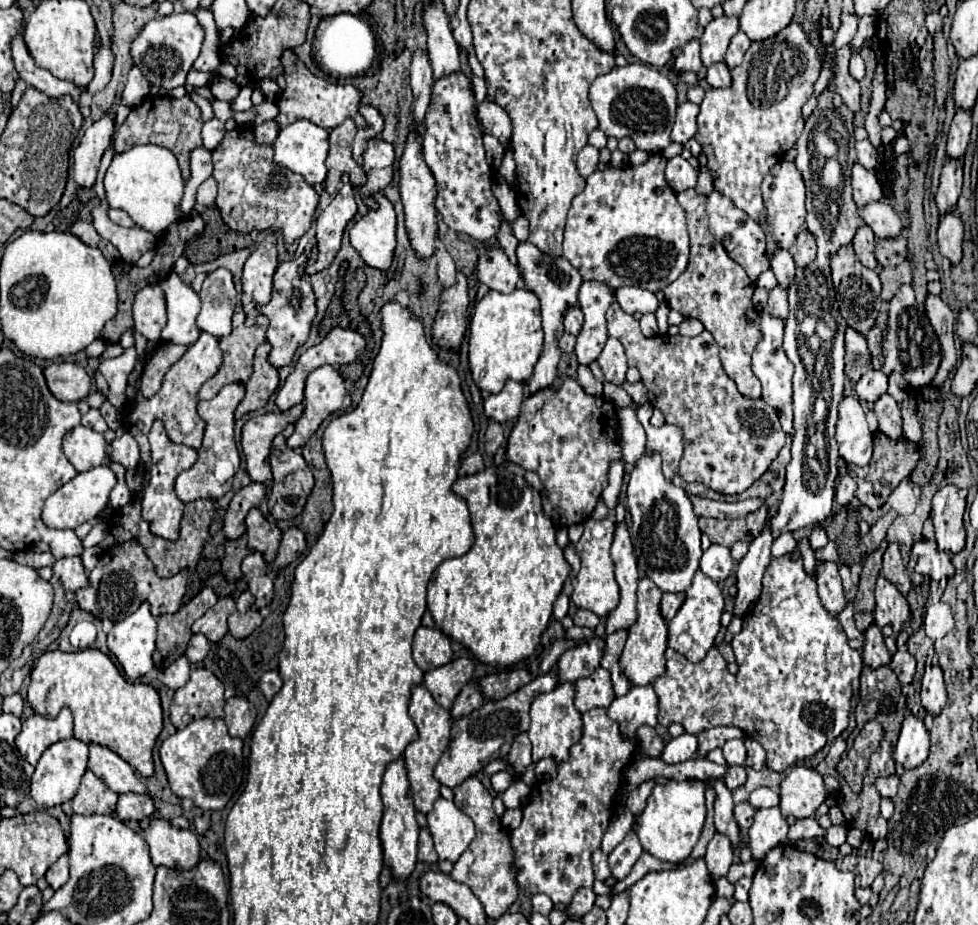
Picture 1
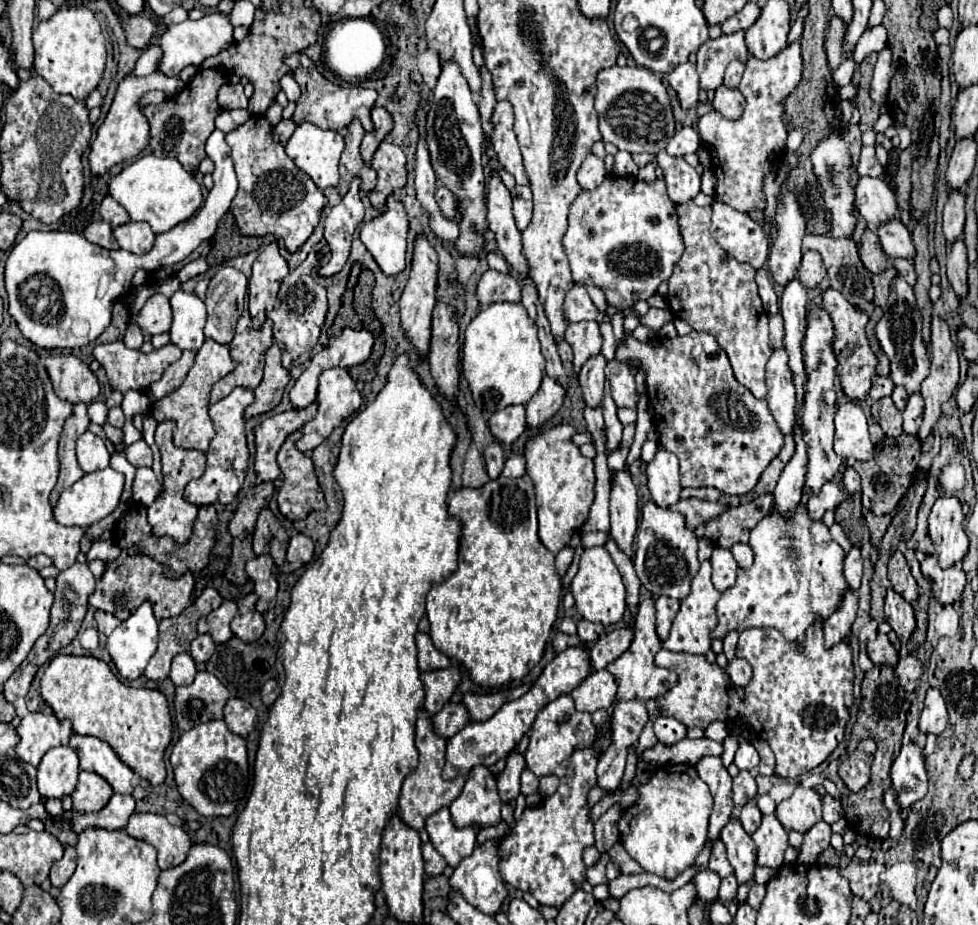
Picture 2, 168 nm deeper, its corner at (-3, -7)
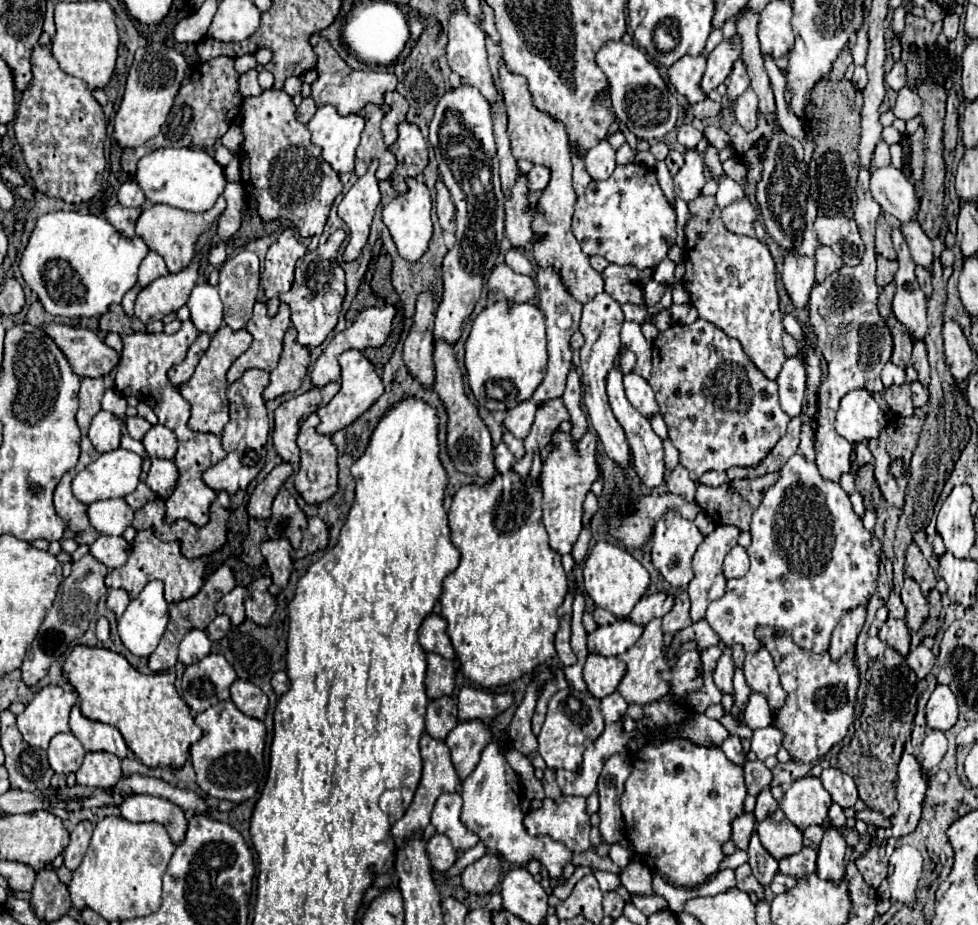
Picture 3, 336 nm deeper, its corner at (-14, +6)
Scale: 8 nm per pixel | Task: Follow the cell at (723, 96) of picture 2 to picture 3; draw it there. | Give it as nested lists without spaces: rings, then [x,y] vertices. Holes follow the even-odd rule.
[[[748,88],[734,102],[734,114],[738,124],[744,126],[746,130],[752,130],[756,126],[756,110],[758,110],[758,96],[756,92],[752,92],[752,88]]]

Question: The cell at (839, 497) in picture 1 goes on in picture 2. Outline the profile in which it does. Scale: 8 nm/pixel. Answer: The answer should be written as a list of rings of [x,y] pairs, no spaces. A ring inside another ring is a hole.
[[[847,467],[847,469],[845,469],[845,473],[843,473],[843,485],[845,485],[847,493],[855,493],[855,491],[861,489],[859,479],[861,479],[861,477],[857,475],[857,471],[855,471],[853,467]]]

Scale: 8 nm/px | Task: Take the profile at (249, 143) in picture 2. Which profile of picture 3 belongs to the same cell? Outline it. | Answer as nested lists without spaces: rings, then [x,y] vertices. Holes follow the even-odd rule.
[[[264,90],[260,96],[246,98],[242,114],[244,144],[240,146],[242,186],[258,202],[264,222],[288,218],[296,224],[302,238],[322,234],[334,198],[342,192],[338,174],[320,156],[320,148],[310,142],[310,132],[296,120],[292,98],[284,90]]]

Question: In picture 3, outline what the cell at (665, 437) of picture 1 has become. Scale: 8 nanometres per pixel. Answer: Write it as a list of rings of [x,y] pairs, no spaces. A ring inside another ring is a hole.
[[[678,464],[678,466],[670,472],[670,476],[666,478],[666,484],[668,484],[668,490],[670,490],[672,494],[682,496],[686,502],[692,502],[692,500],[694,500],[696,482],[690,480],[688,470],[686,470],[682,464]]]

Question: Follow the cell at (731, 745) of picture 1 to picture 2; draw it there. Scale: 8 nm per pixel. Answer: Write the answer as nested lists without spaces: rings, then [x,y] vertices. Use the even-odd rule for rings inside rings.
[[[743,741],[743,743],[739,745],[739,749],[737,749],[735,765],[737,765],[739,769],[747,769],[747,771],[751,771],[751,769],[755,769],[755,767],[759,765],[759,761],[761,761],[761,757],[759,757],[757,749],[755,749],[751,743]]]

